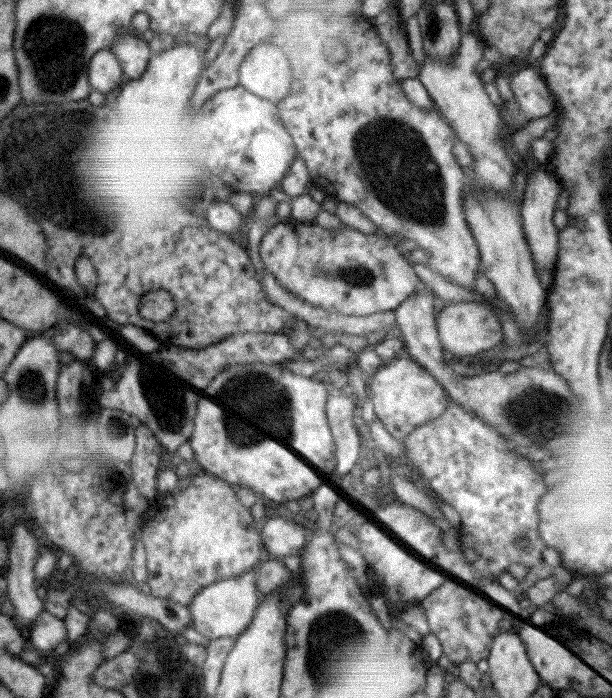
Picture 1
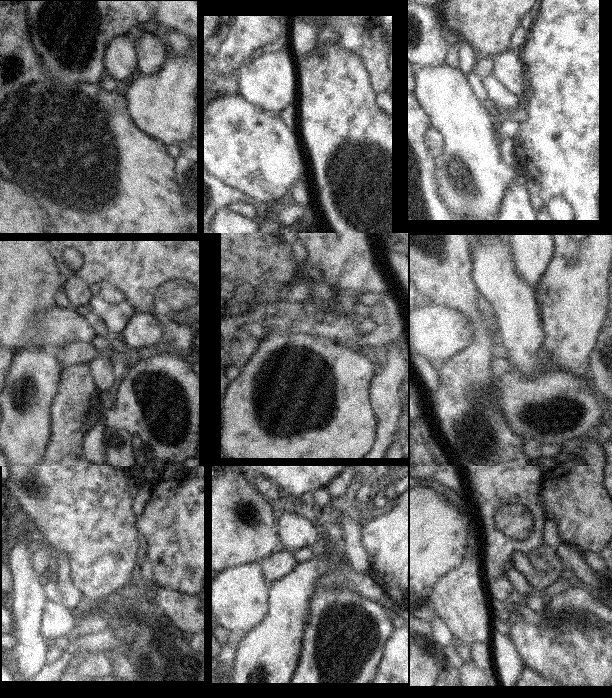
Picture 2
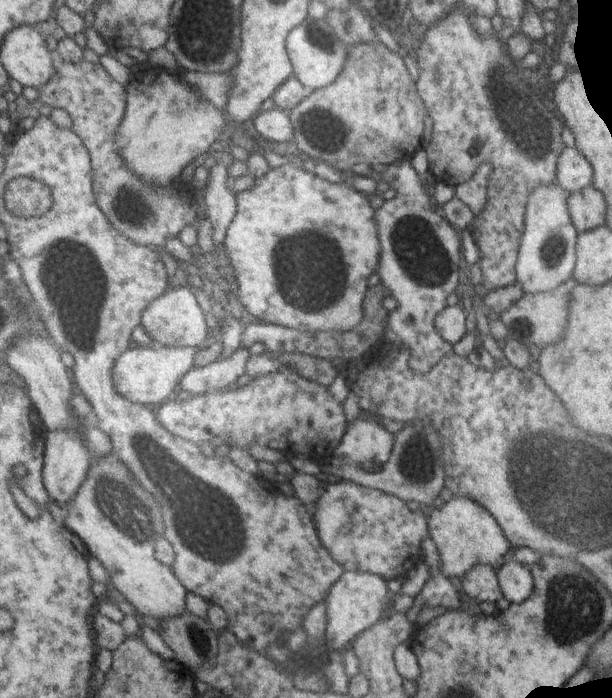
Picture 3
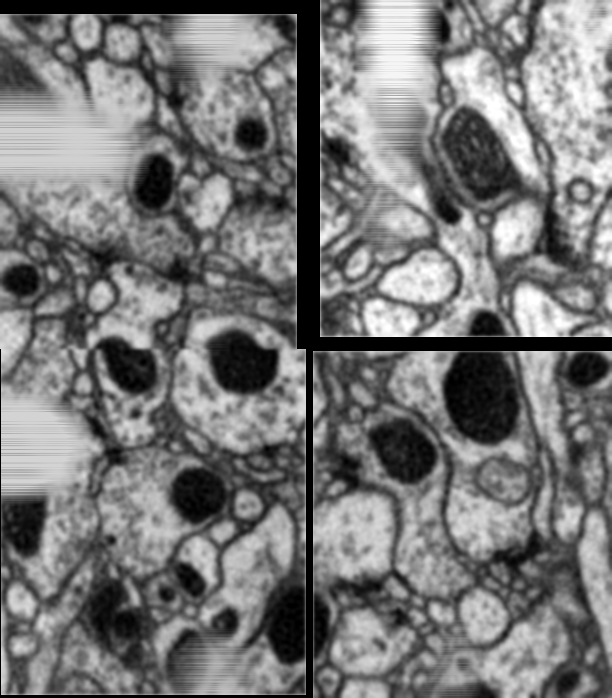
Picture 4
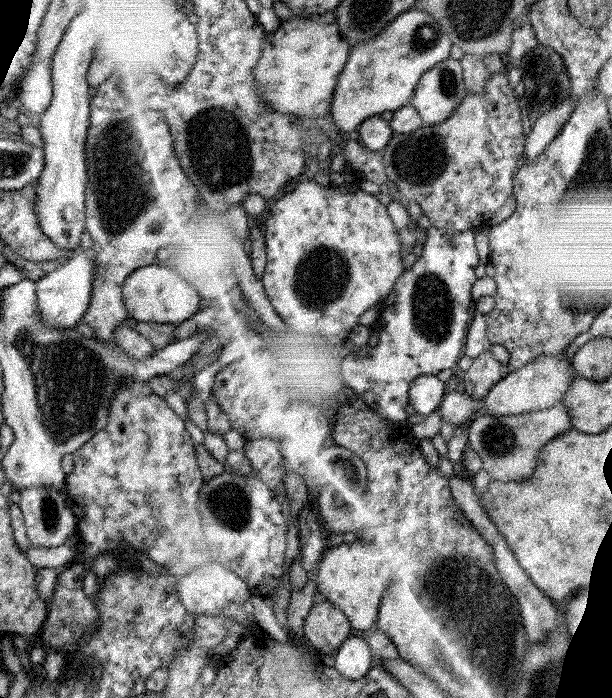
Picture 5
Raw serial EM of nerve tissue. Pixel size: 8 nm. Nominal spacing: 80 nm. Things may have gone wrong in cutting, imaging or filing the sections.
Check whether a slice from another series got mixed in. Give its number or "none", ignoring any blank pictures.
none

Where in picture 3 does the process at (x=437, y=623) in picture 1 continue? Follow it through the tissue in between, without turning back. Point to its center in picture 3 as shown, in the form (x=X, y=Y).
(x=94, y=103)

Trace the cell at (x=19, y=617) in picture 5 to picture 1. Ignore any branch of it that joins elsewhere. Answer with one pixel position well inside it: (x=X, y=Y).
(x=523, y=5)

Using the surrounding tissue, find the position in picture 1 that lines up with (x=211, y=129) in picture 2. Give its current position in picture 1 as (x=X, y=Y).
(x=210, y=124)

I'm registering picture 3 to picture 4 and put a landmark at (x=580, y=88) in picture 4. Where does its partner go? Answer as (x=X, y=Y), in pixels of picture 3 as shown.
(x=35, y=584)

